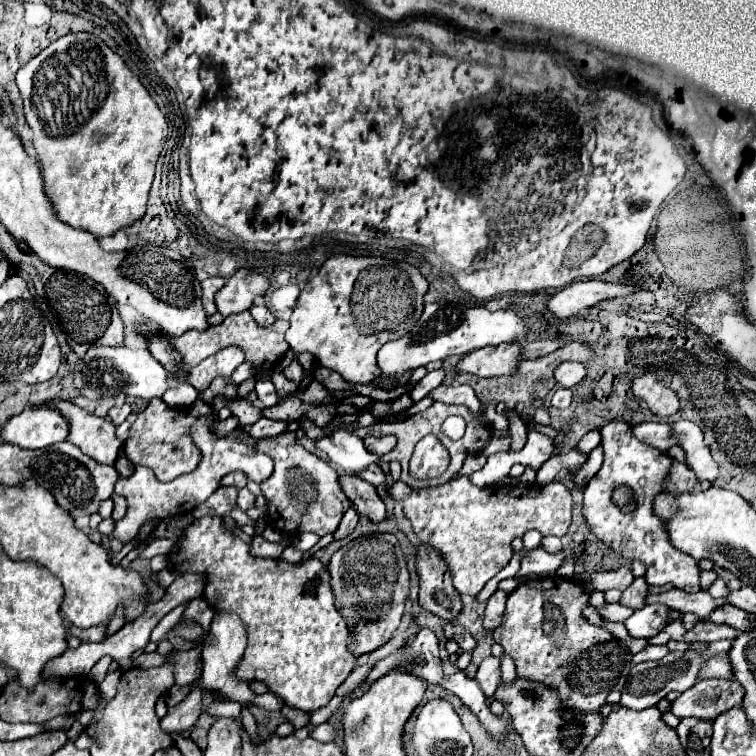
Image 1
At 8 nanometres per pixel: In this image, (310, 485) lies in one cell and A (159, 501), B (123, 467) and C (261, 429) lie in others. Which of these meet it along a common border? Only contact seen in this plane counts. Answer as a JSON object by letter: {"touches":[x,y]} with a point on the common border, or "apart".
{"A":{"touches":[272,461]},"B":"apart","C":{"touches":[272,436]}}

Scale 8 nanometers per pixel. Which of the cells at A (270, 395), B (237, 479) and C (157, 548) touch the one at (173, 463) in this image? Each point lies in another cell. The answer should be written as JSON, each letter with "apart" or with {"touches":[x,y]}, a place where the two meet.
{"A":"apart","B":"apart","C":"apart"}

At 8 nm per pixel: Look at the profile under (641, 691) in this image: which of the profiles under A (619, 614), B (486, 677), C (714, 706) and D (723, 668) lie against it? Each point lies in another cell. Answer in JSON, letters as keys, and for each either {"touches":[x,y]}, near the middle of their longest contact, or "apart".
{"A":"apart","B":"apart","C":{"touches":[690,686]},"D":{"touches":[709,657]}}

